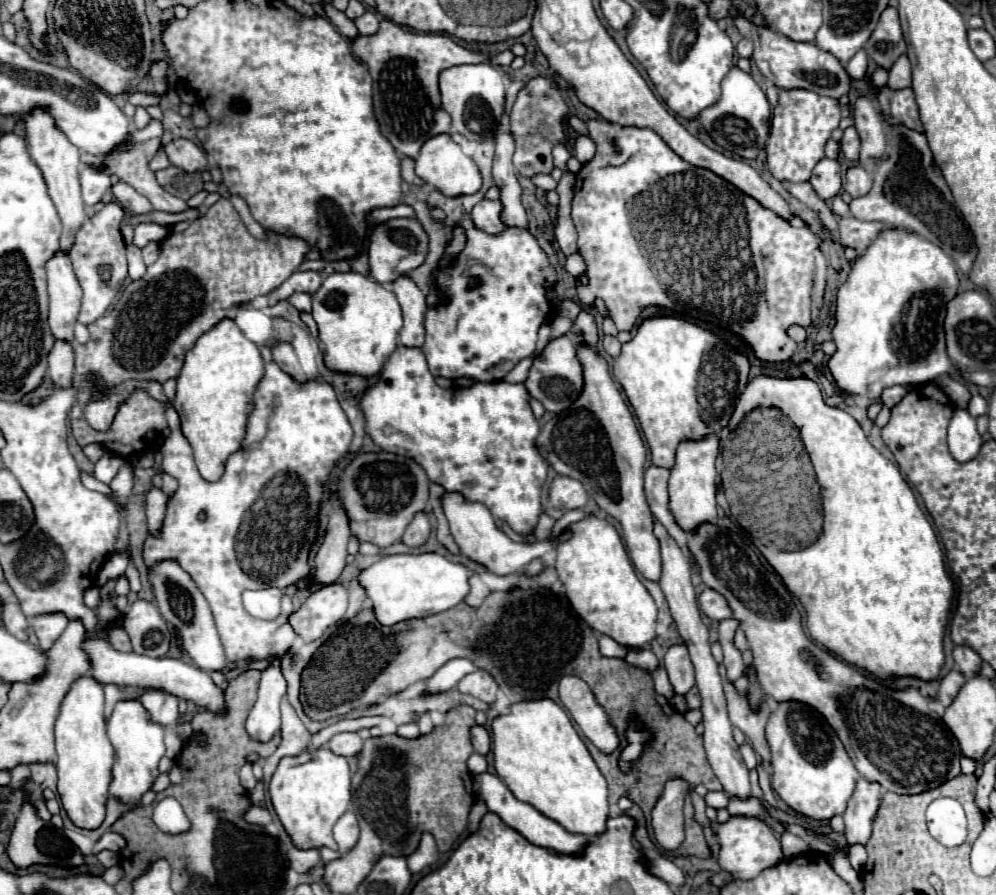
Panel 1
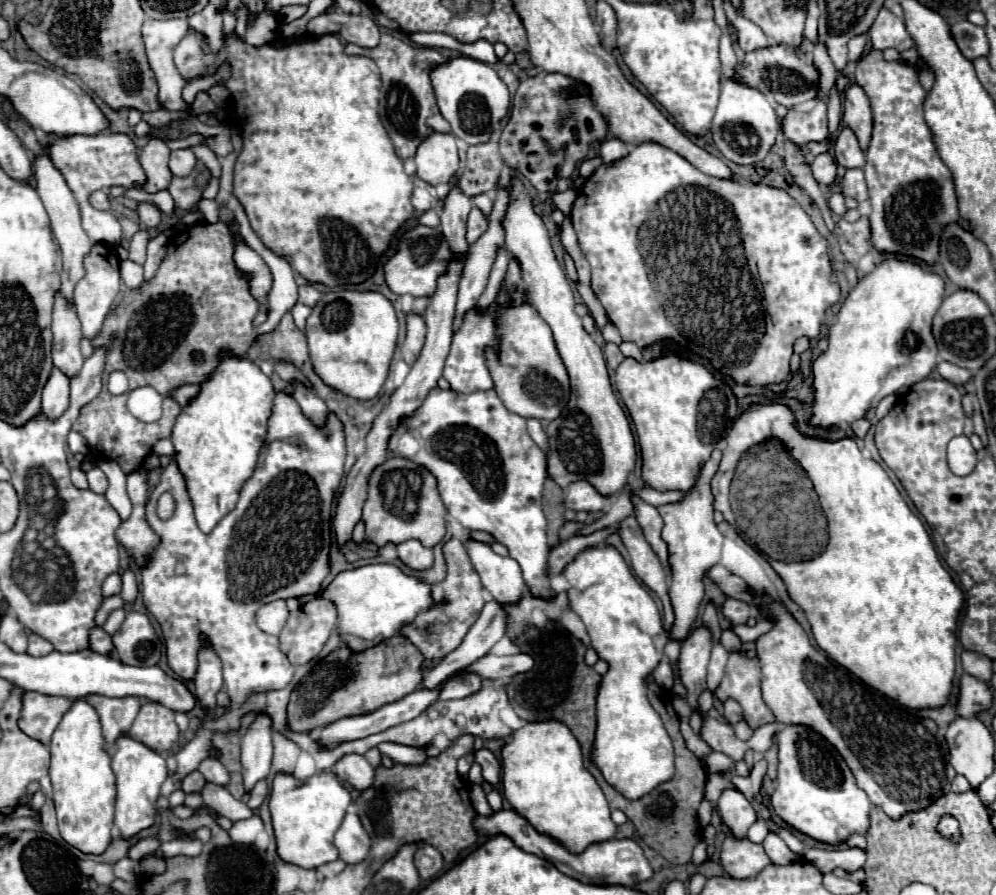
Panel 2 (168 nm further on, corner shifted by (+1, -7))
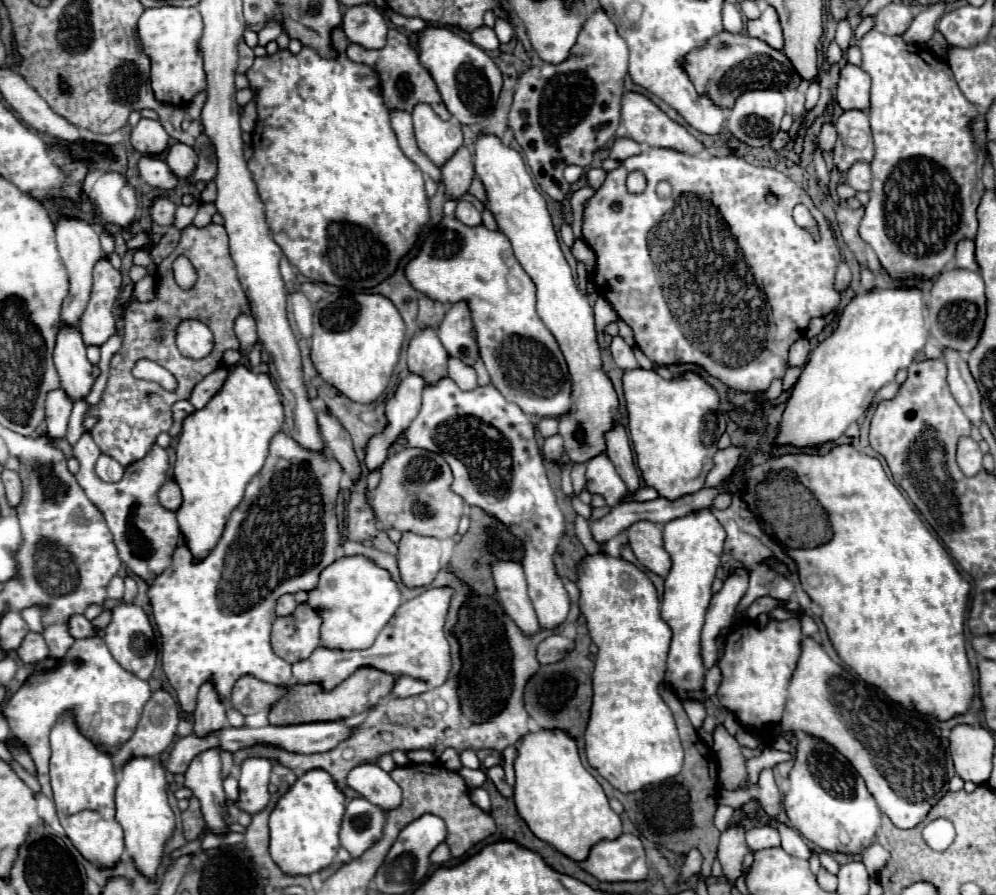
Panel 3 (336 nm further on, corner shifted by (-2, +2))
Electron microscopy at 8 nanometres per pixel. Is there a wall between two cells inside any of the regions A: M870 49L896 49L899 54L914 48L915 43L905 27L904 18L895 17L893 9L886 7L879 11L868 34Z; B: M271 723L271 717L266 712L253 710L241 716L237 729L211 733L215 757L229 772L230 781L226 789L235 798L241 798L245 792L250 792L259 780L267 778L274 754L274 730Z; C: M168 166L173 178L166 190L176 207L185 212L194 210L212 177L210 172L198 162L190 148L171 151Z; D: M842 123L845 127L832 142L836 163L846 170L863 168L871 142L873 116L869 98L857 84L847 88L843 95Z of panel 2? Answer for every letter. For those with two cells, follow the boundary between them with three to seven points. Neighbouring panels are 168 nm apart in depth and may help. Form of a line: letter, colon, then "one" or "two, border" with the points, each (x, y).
A: one
B: two, border (256, 712), (249, 726), (241, 735), (239, 745), (241, 777), (243, 788), (246, 791)
C: two, border (198, 162), (192, 171), (185, 176), (173, 176)
D: two, border (845, 127), (847, 126), (852, 130), (859, 147), (866, 153)

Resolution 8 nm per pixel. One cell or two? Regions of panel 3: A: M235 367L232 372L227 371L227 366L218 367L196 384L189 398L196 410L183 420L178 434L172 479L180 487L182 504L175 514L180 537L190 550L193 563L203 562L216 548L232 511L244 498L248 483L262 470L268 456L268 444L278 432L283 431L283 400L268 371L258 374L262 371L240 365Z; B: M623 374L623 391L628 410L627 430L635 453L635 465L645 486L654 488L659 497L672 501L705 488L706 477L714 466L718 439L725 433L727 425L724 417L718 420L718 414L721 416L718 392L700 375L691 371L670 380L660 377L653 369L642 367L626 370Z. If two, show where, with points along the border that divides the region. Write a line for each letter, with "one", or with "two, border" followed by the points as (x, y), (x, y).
A: two, border (229, 372), (221, 387), (203, 407), (196, 410)
B: one

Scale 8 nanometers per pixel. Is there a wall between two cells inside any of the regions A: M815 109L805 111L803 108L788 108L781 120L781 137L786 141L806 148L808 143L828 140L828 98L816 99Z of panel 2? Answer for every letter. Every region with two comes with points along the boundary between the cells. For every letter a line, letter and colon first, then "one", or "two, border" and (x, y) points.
A: one

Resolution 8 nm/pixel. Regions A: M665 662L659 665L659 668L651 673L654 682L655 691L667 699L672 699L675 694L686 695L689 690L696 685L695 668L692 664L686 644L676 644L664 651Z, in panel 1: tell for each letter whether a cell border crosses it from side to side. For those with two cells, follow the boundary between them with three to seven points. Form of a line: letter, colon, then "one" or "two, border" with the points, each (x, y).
A: two, border (664, 664), (665, 672), (675, 693)

